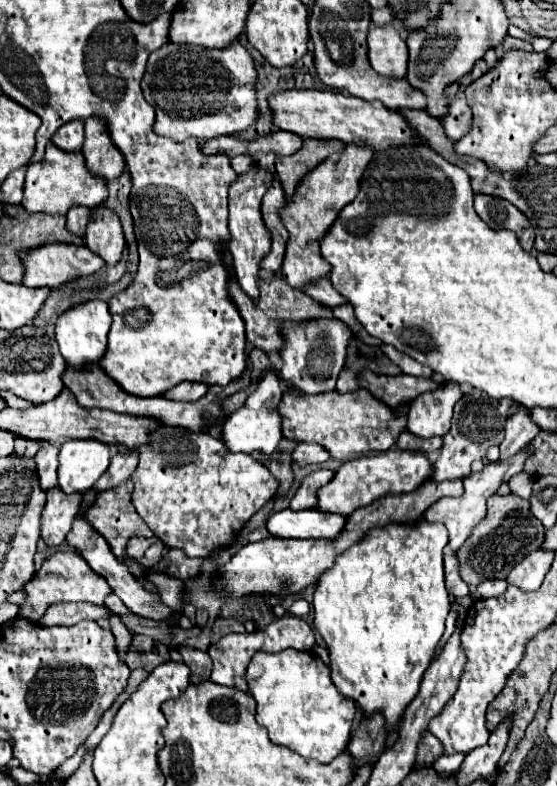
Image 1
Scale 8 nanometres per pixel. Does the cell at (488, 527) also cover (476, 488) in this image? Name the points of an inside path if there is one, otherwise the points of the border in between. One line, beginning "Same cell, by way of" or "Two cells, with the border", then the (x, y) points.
Two cells, with the border (455, 552), (466, 542), (474, 527), (486, 517), (487, 500), (496, 494)

